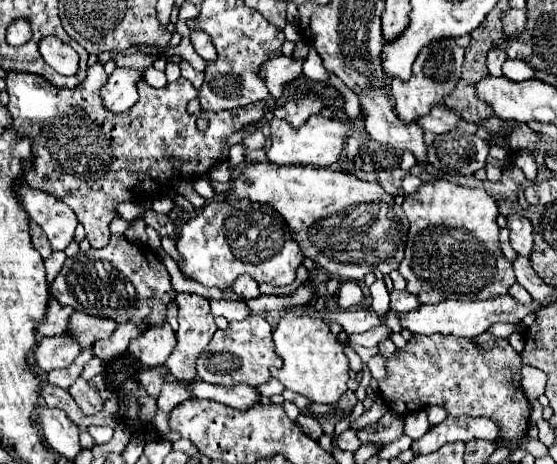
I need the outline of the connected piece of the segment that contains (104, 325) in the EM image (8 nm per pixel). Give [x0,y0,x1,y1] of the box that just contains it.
[66,312,116,350]

